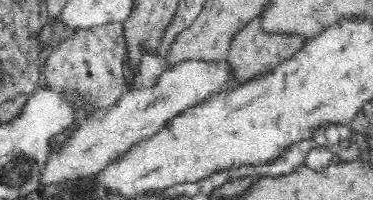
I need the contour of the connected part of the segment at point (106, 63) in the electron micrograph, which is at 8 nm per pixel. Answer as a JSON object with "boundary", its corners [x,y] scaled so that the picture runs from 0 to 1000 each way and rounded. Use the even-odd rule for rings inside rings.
{"boundary":[[[290,110],[212,145],[188,195],[166,205],[123,290],[123,420],[139,420],[150,450],[172,450],[193,490],[214,460],[241,490],[241,510],[252,510],[260,545],[303,530],[340,450],[327,365],[335,265],[327,115]]]}

